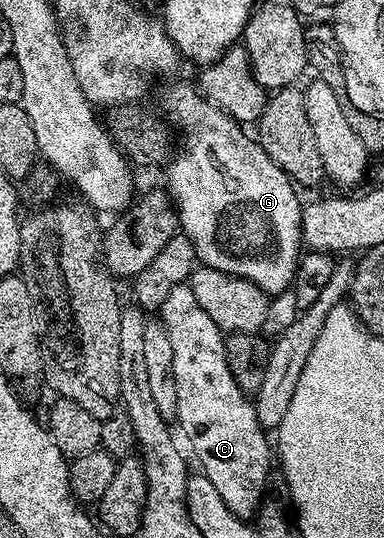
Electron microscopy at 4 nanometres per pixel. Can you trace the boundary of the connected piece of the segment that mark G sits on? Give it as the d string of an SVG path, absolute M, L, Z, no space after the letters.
M178 83L175 87L168 88L162 95L162 111L161 114L164 116L165 122L171 128L177 129L179 127L182 130L182 148L179 151L177 148L176 154L164 167L164 172L166 171L166 184L164 184L164 187L174 201L181 234L186 235L194 246L197 262L203 267L211 267L220 273L228 273L238 279L252 281L254 287L258 287L271 297L277 297L281 291L289 292L294 281L294 275L298 272L298 260L304 254L304 244L302 242L303 204L298 203L297 193L299 194L299 192L296 190L294 180L287 177L284 169L280 169L280 165L276 165L276 161L272 161L272 157L268 157L268 153L264 153L264 149L258 143L257 138L251 132L249 135L246 132L249 130L243 124L237 123L231 115L224 113L216 104L211 103L197 86L191 85L189 87L186 83Z

